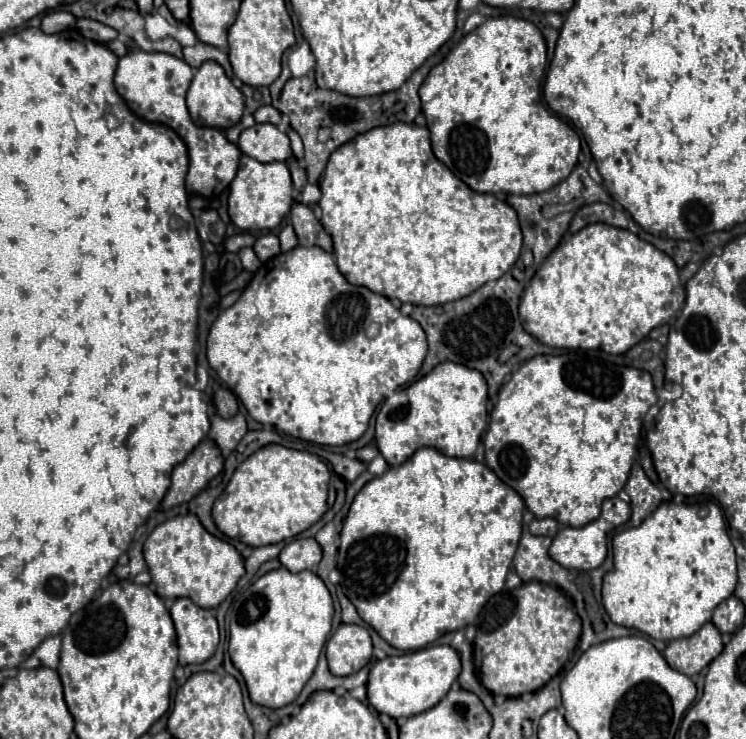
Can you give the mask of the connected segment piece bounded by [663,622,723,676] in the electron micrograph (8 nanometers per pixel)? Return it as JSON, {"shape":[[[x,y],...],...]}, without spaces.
{"shape":[[[707,622],[699,632],[687,638],[671,640],[663,652],[667,664],[685,676],[699,674],[713,658],[721,654],[723,642],[719,630]]]}

